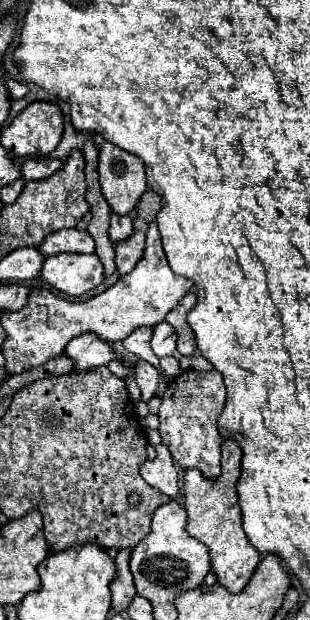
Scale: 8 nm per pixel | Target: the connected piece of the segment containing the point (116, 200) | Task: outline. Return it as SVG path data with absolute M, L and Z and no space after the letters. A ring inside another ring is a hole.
M104 142L100 146L100 186L112 212L128 214L146 192L144 164L130 152Z

